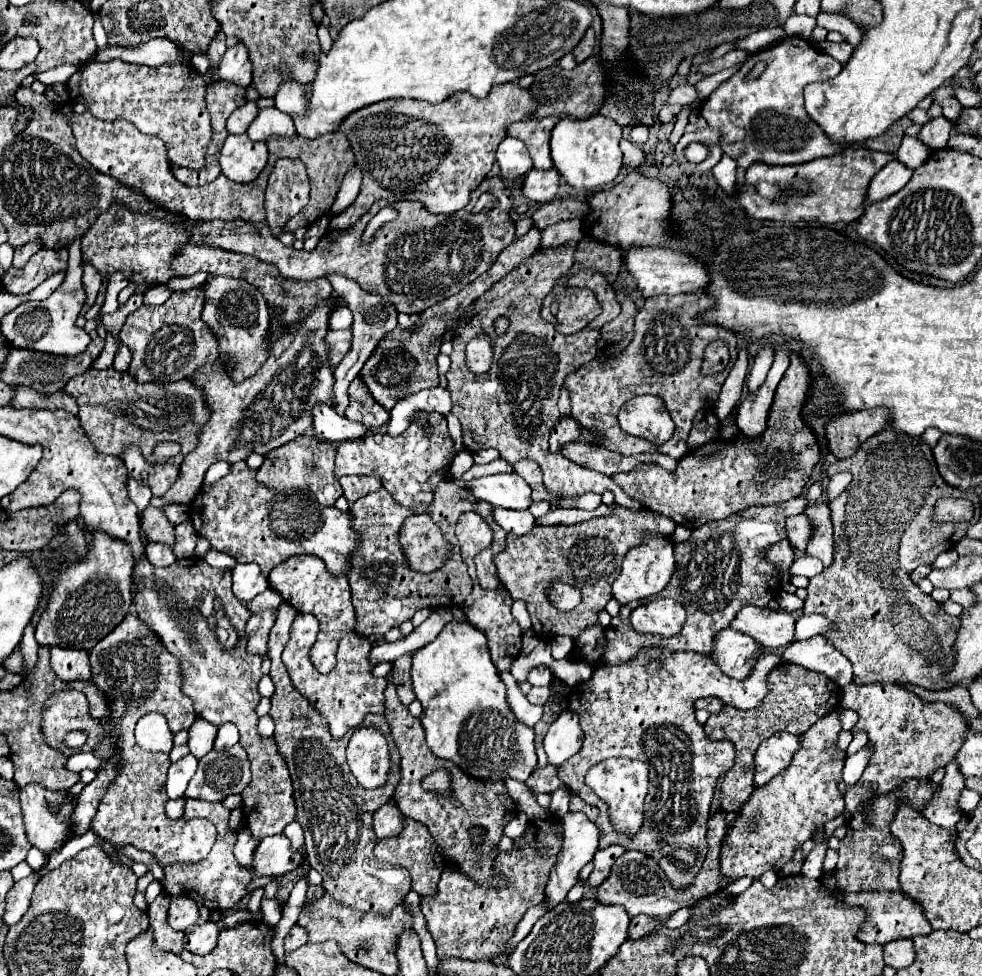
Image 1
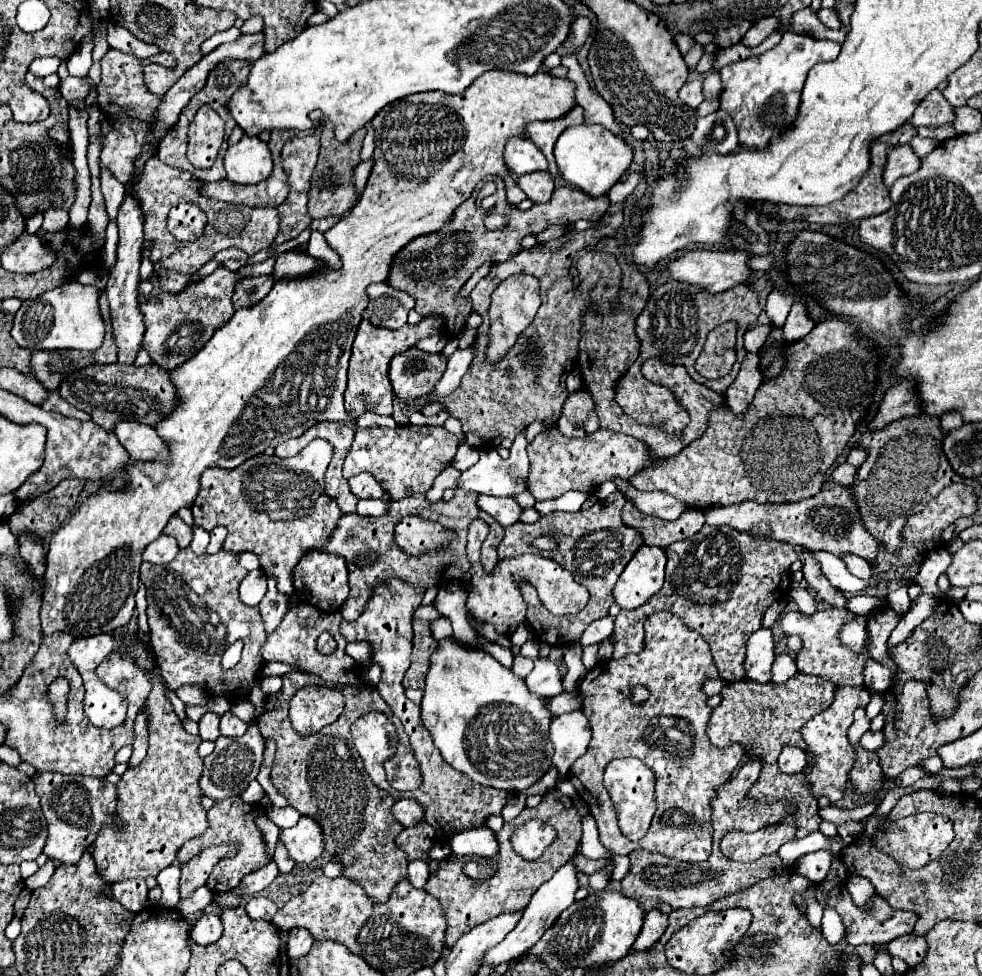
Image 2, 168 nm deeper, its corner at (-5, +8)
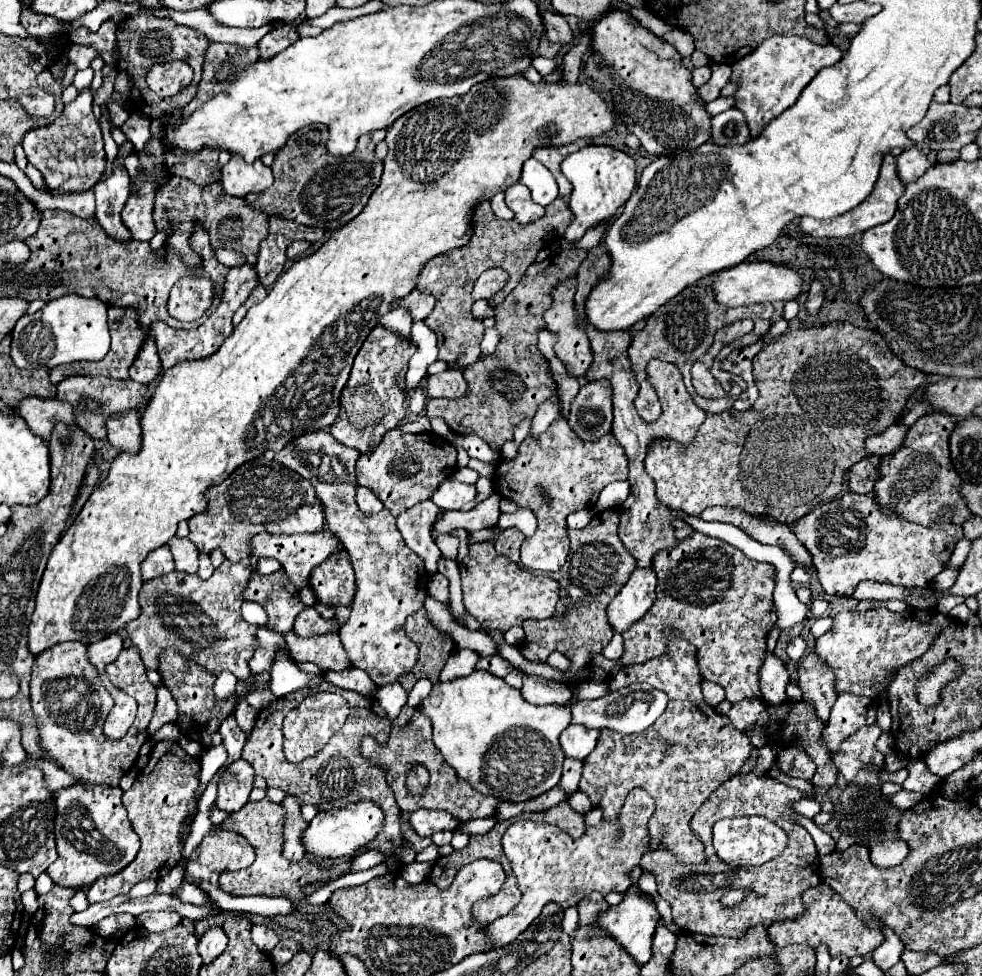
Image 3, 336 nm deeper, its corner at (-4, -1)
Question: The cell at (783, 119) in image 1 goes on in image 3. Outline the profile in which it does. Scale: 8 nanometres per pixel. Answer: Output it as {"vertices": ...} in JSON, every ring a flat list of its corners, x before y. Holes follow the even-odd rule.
{"vertices":[[776,35,768,37,756,51,736,61,730,75,730,83,738,85,734,93,734,109,744,113,750,137,756,139,774,117,792,107,800,97,802,89,812,81,812,77,822,67,838,63,840,57,842,51,832,43,816,45,798,35]]}

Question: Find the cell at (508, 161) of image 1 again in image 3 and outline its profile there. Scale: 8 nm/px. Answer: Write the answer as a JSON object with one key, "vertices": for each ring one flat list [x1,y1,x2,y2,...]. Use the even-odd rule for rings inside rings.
{"vertices":[[528,159,524,163,520,183,524,183,532,191,532,199,538,205,546,207,558,197,558,185,556,185,552,173,536,159]]}

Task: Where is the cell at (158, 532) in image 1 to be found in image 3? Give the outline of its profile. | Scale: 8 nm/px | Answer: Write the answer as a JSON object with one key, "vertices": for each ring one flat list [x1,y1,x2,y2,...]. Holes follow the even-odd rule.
{"vertices":[[172,537,168,541,174,561,176,561,176,571,184,571,184,573,196,573,198,567,198,549,190,539,182,539,182,537]]}

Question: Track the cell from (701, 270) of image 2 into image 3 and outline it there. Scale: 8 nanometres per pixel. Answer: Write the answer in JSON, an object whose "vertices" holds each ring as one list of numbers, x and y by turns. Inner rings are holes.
{"vertices":[[744,261,716,273,716,279,712,281,712,291,714,299,726,307,740,307,764,301,788,301,798,299,800,295,800,275,784,265,774,265,766,261]]}

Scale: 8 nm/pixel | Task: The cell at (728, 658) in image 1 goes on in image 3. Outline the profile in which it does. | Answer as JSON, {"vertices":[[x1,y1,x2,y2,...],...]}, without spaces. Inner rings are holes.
{"vertices":[[766,651,766,659,760,667,760,691,768,703,782,703,786,697,784,687,790,675,786,667,782,667,782,659,774,651]]}

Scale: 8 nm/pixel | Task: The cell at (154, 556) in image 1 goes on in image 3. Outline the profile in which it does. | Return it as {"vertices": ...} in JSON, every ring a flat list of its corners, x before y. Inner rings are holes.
{"vertices":[[162,545,160,549,154,549,144,561,142,561,142,579,156,579,160,575,166,575,174,569,172,551,168,545]]}

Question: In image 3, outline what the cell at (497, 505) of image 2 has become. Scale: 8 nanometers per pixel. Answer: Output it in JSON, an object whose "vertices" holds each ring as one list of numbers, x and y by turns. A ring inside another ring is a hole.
{"vertices":[[492,493,488,499,480,501,470,511,444,511,442,517,434,523,438,533,450,533,454,529,478,531,486,527,494,527,500,517,500,495]]}

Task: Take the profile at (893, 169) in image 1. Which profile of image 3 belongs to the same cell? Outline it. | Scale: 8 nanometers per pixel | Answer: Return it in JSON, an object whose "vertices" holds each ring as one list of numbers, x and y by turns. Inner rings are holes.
{"vertices":[[918,147,906,149,900,157,896,157,898,177,906,185,912,183,912,181,916,181,928,167,930,167,930,163,928,163,926,155,922,153,922,149,918,149]]}

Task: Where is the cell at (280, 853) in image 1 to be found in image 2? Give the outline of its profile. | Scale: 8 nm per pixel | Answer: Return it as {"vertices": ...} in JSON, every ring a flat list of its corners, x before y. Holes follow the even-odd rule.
{"vertices":[[301,816,297,826,281,830,281,838,295,864,311,864,325,852,323,830,309,816]]}

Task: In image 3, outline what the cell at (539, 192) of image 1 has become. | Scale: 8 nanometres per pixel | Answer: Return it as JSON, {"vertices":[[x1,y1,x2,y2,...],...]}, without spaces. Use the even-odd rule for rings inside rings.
{"vertices":[[514,183,512,187,508,187,504,195,506,195,506,205,516,213,518,223,532,223,544,215,544,207,532,201,528,187,524,187,522,183]]}

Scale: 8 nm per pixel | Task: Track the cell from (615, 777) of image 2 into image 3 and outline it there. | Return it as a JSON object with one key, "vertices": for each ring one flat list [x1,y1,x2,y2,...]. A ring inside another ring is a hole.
{"vertices":[[634,787,626,797,618,821,602,820,598,825,586,828,584,835,576,841,556,825,536,821,512,823,502,837,502,847,518,879,522,901,506,917,496,919,484,929,484,937,492,943,492,949,512,943,540,915,548,901,556,901,566,909,576,905,590,891,600,891,602,895,626,891,630,887,626,873,636,867,640,857,648,851,646,823,652,811,652,797,642,787]]}

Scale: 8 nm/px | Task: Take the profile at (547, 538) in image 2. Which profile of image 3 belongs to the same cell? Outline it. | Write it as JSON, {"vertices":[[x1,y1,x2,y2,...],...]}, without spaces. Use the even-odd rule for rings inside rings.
{"vertices":[[556,419,540,439,524,439,518,449,518,457,500,461,494,471,494,491,506,499,512,499,520,507,528,507,538,517,536,533,520,547,522,565,528,569,540,569,554,573,568,557,566,517,572,511,590,509,596,503,598,493,612,481,628,479,628,459,624,447,608,433,594,443,582,443,568,427,566,419]]}

